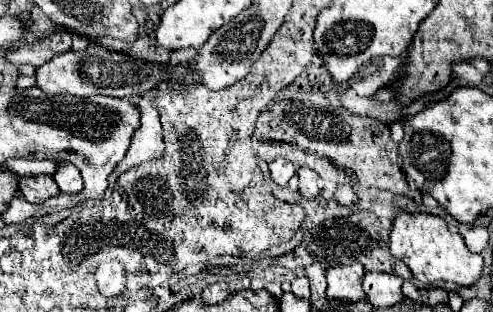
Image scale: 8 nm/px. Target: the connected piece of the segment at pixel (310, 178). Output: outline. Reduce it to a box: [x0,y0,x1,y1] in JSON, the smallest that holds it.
[297,167,319,199]

